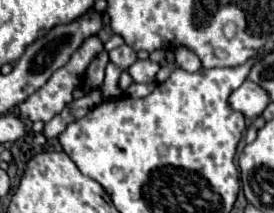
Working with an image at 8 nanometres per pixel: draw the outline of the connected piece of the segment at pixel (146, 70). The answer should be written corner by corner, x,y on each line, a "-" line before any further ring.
146,59
146,61
136,61
128,71
136,83
152,83
158,69
160,69
158,63
152,63
150,59

